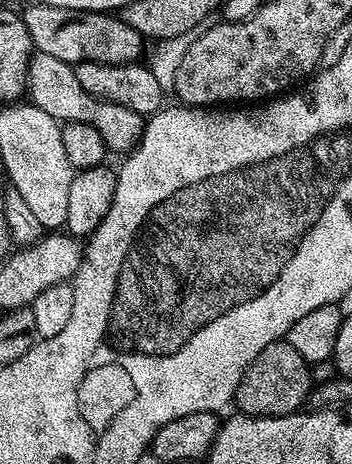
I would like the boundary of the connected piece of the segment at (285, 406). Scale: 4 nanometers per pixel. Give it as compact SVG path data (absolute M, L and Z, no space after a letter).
M282 339L263 347L263 351L255 355L251 367L247 367L239 383L235 405L241 408L238 410L246 417L286 417L289 413L298 412L308 402L309 390L314 384L310 362L305 361L303 355L299 355L299 351L295 351L295 347L289 345L288 340Z

